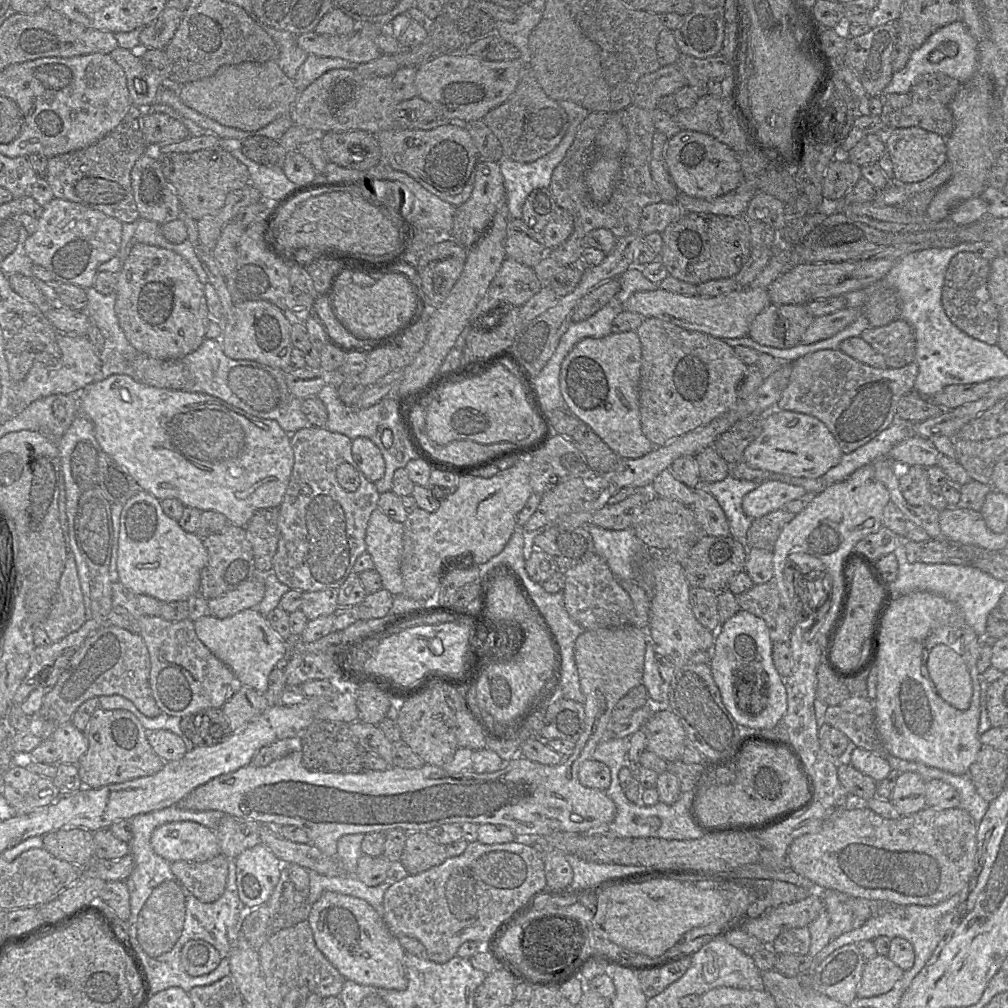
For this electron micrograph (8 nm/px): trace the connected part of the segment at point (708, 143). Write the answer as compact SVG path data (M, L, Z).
M681 130L668 140L666 165L679 193L713 199L734 190L744 180L738 153L713 136Z

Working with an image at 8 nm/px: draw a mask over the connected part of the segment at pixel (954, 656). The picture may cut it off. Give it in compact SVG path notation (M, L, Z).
M938 644L928 654L927 670L939 696L958 710L967 710L972 697L972 679L959 653L947 644Z

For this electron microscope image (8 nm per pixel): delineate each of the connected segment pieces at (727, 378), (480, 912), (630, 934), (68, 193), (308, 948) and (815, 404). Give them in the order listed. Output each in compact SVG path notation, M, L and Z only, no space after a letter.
M656 317L644 318L636 333L642 352L641 428L654 447L708 424L737 403L737 385L747 365L723 339Z
M474 841L468 843L462 854L447 857L438 866L395 882L384 894L383 919L392 934L418 939L425 946L428 959L443 964L453 958L466 941L486 943L503 920L545 885L544 858L540 850L516 841L499 844Z
M653 879L649 881L612 884L587 892L597 896L594 915L594 930L609 941L645 958L656 958L674 947L682 936L693 928L715 922L724 913L726 899L716 890L701 889L688 882L673 879Z
M132 104L120 123L97 142L83 149L49 158L44 178L54 198L98 210L122 223L138 220L139 212L131 186L131 170L148 150L142 133L143 116L144 109Z
M308 920L274 932L260 946L258 953L267 997L278 1007L286 994L297 987L307 987L322 998L339 996L342 991L346 979L316 946Z
M823 349L791 363L791 373L775 408L799 412L822 421L843 454L865 445L896 421L898 401L914 390L918 375L915 361L902 368L875 368L839 349Z

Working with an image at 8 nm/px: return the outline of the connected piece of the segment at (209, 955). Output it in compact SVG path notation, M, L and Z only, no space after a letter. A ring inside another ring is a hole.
M203 939L188 940L180 951L182 968L191 976L201 976L213 971L223 955Z

